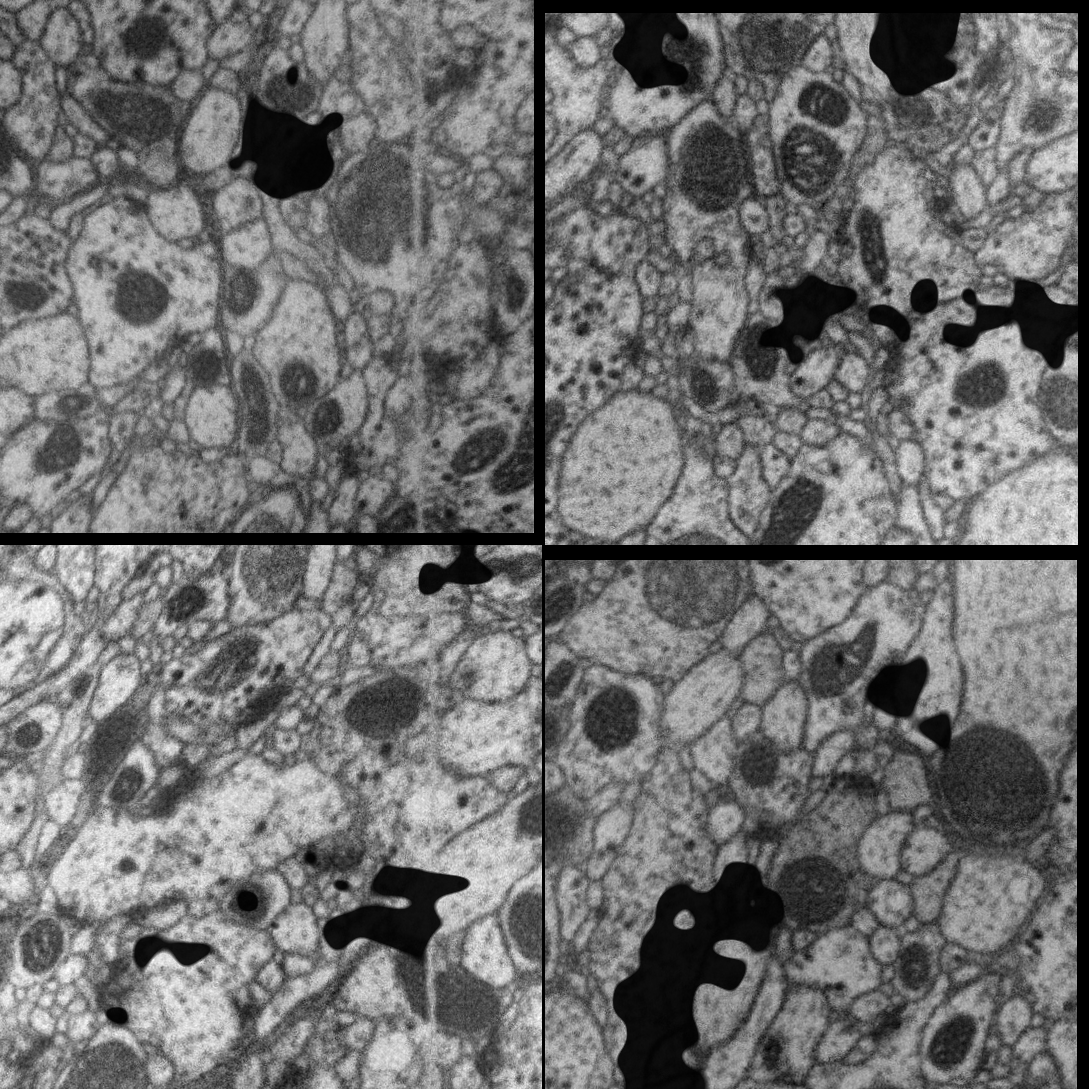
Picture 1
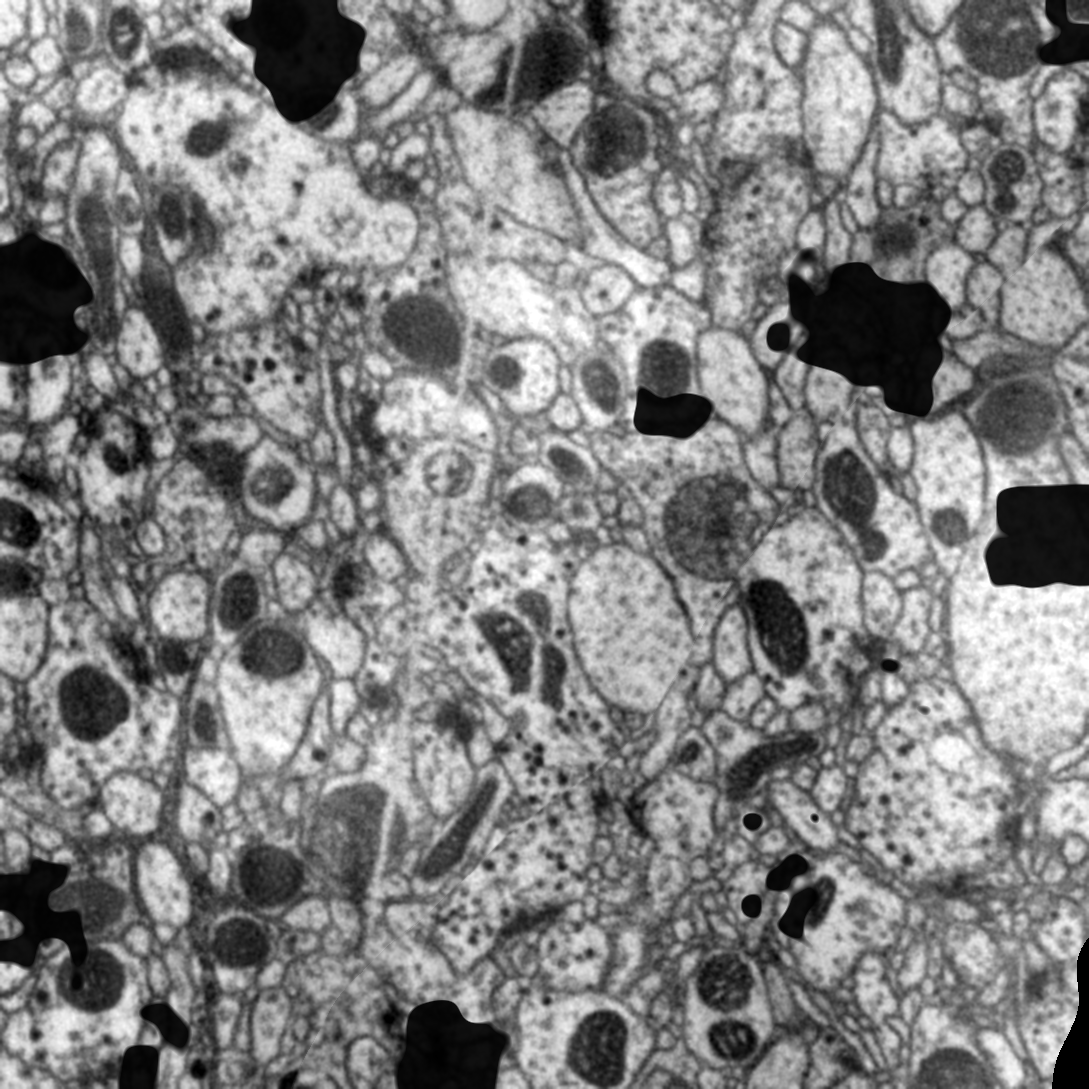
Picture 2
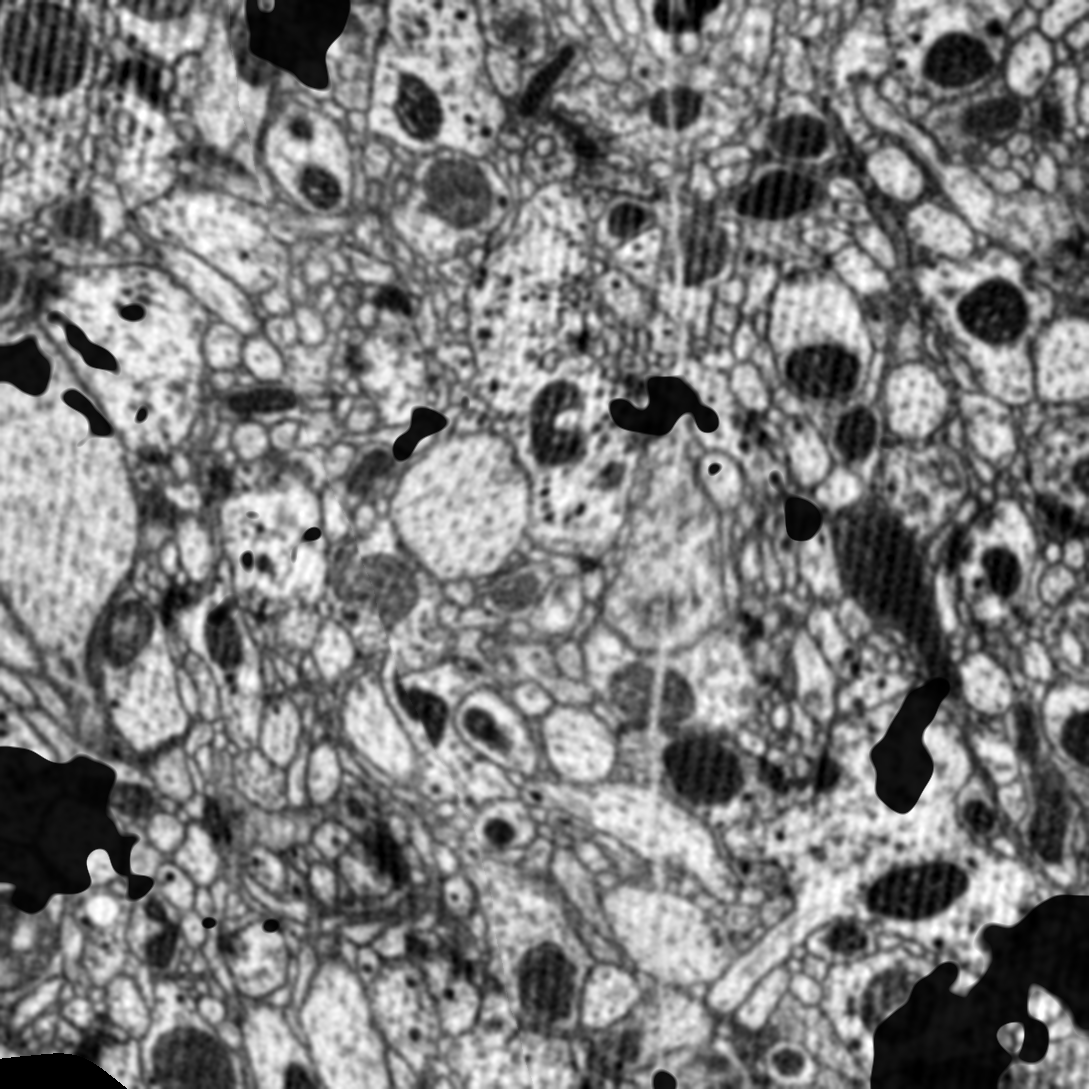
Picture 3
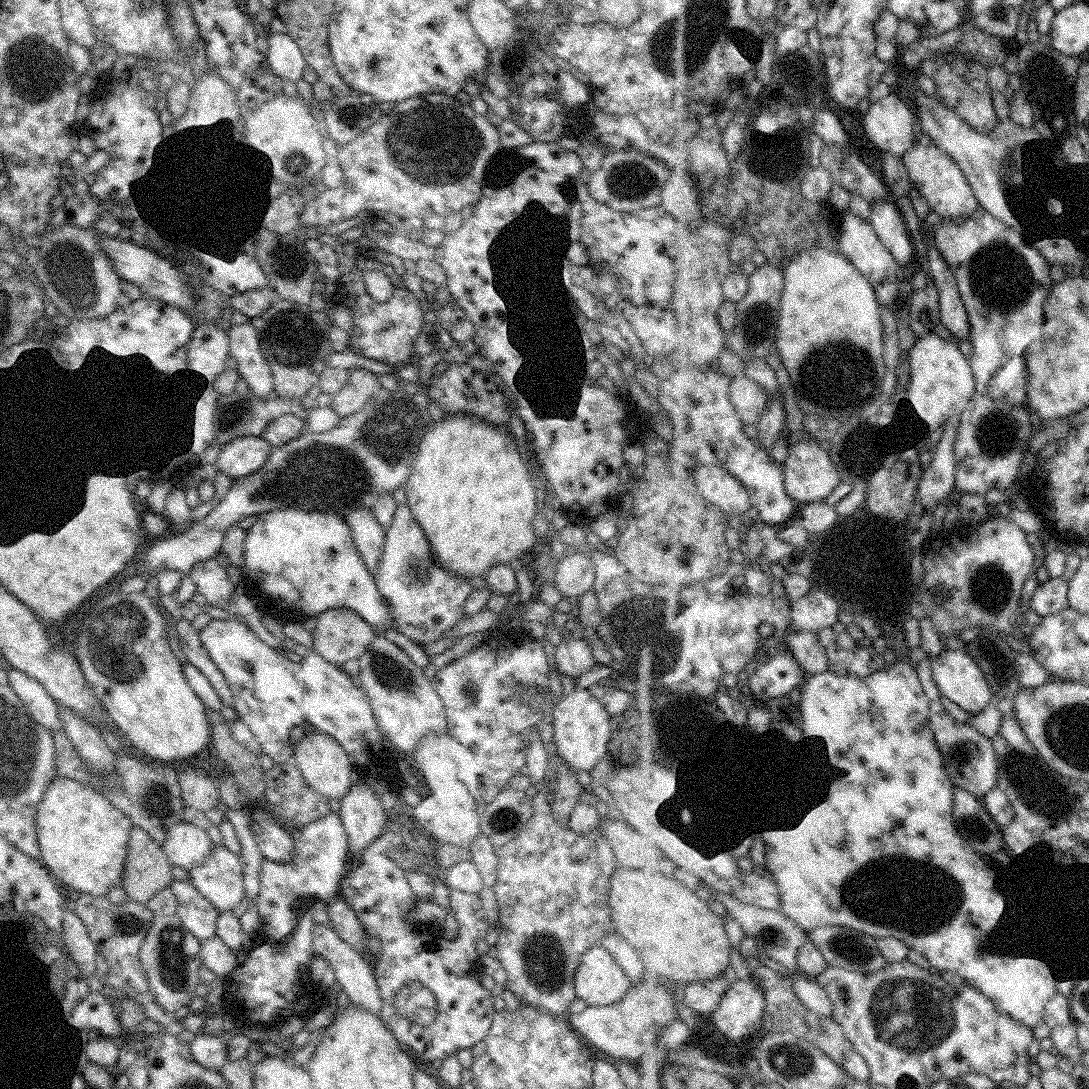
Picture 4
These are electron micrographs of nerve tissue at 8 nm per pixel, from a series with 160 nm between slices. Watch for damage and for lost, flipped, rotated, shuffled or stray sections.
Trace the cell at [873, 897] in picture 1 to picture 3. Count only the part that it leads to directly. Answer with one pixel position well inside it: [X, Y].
[174, 887]

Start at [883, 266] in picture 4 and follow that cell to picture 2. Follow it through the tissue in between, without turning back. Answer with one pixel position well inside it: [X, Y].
[215, 772]

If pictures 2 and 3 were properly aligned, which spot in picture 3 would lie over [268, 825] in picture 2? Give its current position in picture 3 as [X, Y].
[793, 233]

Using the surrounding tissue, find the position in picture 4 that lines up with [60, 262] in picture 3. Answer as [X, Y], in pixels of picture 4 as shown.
[51, 300]

